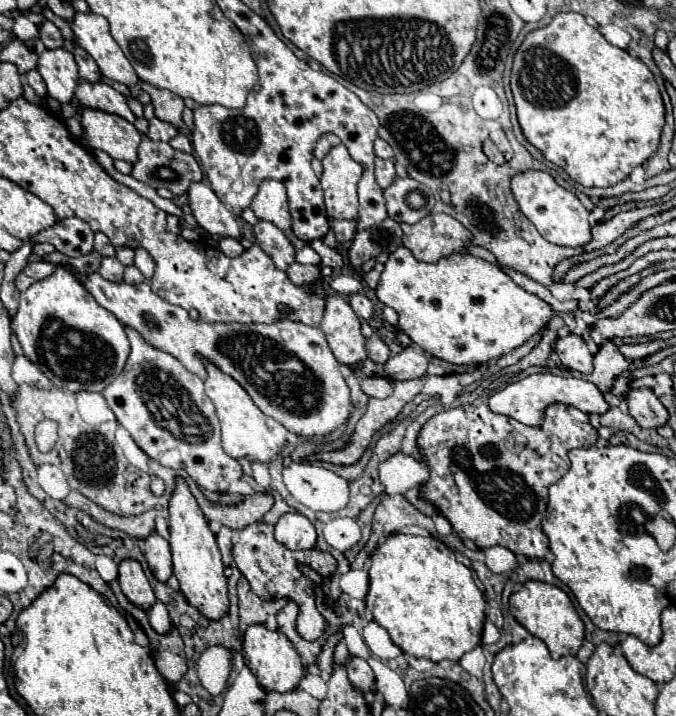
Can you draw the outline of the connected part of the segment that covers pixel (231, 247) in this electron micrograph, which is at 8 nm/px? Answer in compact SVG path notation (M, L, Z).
M225 237L219 241L219 249L227 255L227 257L239 257L243 253L243 245L237 241L237 239L231 239L231 237Z

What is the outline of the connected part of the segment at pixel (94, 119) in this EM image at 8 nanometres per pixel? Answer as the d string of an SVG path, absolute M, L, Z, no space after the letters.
M87 107L81 113L81 127L83 139L89 147L105 151L111 159L121 159L127 163L137 161L141 133L123 117Z

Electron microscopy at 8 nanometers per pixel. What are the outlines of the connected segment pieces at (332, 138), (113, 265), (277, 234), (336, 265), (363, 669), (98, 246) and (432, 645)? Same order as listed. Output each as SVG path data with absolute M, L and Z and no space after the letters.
M325 133L325 135L321 135L321 139L317 141L313 155L315 155L317 159L323 159L325 153L327 153L333 145L337 145L337 143L341 143L341 139L339 139L337 135L333 135L333 133Z
M103 257L99 273L109 281L121 281L125 267L117 261L117 257Z
M257 221L253 225L257 245L271 257L277 269L285 271L295 261L295 249L291 241L269 221Z
M315 239L315 241L311 241L309 245L319 253L321 261L323 261L325 265L331 265L333 269L341 269L341 267L343 267L343 257L341 257L341 253L339 253L337 249L325 245L323 239Z
M351 657L351 661L347 663L347 673L349 673L349 681L359 689L359 691L365 691L365 689L373 689L373 671L369 667L369 663L365 659L359 659L359 657Z
M101 231L95 233L95 251L101 255L115 255L115 247L109 243L109 237Z
M393 533L389 535L373 553L369 569L369 593L367 609L373 613L373 619L387 629L393 643L413 657L425 657L431 661L459 661L469 649L481 643L481 629L485 623L485 597L475 583L473 571L457 561L455 553L435 537L417 537Z

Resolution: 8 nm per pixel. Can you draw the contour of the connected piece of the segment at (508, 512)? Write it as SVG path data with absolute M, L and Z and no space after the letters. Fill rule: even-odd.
M485 403L447 409L429 419L417 439L425 461L431 467L431 477L423 485L423 497L451 521L461 539L471 539L479 549L501 545L515 555L551 561L549 539L541 529L541 519L547 509L547 489L569 471L567 451L573 447L591 447L597 439L599 435L591 427L589 417L579 409L561 403L545 409L541 427L527 427L507 415L497 415Z

